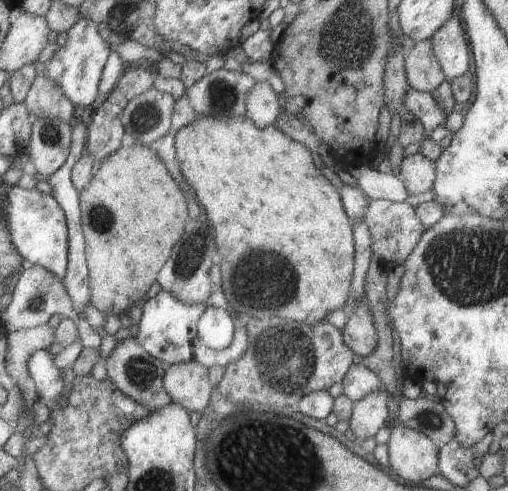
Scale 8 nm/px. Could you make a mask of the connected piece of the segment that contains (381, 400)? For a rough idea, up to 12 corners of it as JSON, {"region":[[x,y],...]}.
{"region":[[387,393],[355,403],[348,425],[361,444],[388,420]]}

